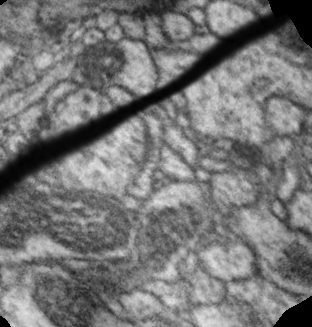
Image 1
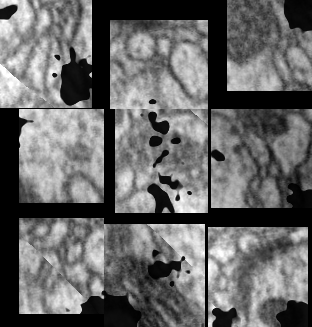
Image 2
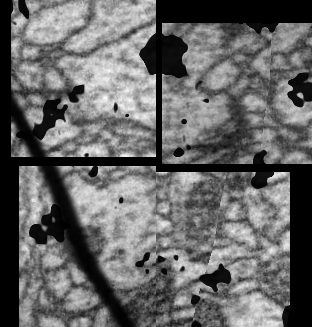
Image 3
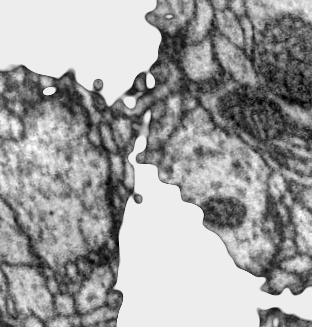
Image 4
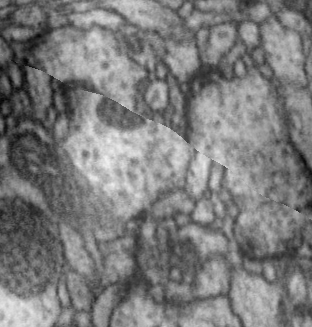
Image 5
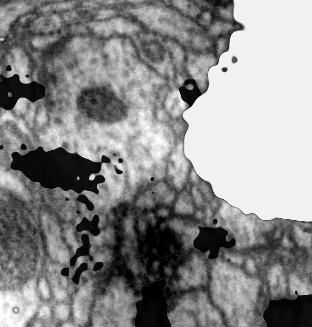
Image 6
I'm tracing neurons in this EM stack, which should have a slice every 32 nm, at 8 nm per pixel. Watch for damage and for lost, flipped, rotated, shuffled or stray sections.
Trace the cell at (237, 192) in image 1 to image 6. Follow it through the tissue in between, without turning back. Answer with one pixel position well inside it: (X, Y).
(194, 274)

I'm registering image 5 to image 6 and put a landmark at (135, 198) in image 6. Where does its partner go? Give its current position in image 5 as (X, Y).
(155, 206)

